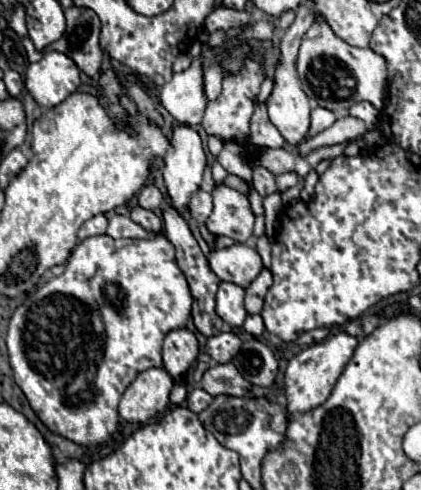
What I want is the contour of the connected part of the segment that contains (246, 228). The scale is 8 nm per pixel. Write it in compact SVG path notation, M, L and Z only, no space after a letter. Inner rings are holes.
M216 185L212 197L214 211L206 219L208 231L226 235L238 243L246 243L254 227L254 213L250 209L248 197L226 185Z

